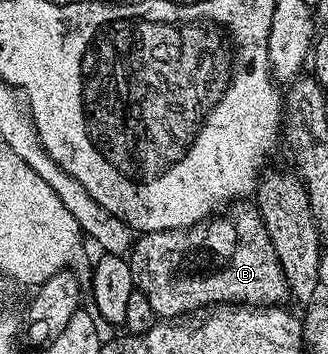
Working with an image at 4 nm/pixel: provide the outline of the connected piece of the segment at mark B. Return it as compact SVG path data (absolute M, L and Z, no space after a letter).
M249 204L210 216L185 230L141 234L134 241L127 255L133 284L151 300L158 319L176 320L214 304L275 306L290 297L261 211L245 205Z

